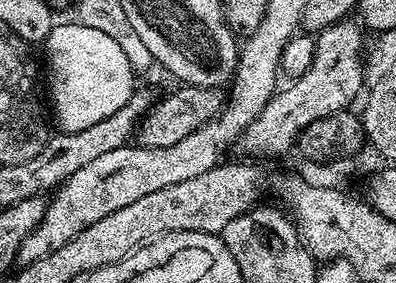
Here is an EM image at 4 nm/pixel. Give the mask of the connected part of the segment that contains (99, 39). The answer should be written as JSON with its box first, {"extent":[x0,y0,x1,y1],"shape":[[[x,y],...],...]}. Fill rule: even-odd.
{"extent":[42,20,137,134],"shape":[[[78,20],[53,25],[52,31],[42,43],[44,58],[48,61],[48,86],[52,89],[52,110],[56,113],[56,122],[65,134],[82,132],[82,128],[90,128],[90,124],[98,124],[98,120],[106,120],[118,112],[130,100],[137,85],[137,75],[132,65],[126,60],[126,54],[106,32],[98,32],[98,28],[86,28]]]}

